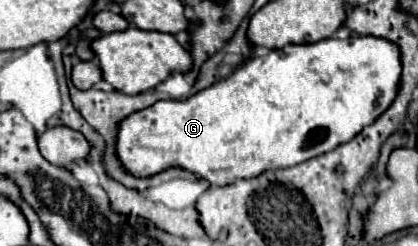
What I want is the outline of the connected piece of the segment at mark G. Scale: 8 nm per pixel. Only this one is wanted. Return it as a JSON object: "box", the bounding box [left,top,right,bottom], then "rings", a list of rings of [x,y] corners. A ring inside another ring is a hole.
{"box":[115,37,401,185],"rings":[[[351,37],[347,41],[341,39],[323,39],[317,43],[309,43],[309,45],[287,45],[281,51],[269,51],[263,57],[255,57],[253,61],[247,61],[245,65],[241,65],[239,69],[235,69],[235,73],[231,73],[231,77],[225,77],[223,81],[217,81],[215,85],[187,97],[181,101],[175,99],[167,99],[167,101],[157,101],[155,105],[141,109],[139,113],[131,113],[131,117],[125,117],[123,121],[119,121],[117,125],[117,143],[115,143],[115,155],[119,157],[121,165],[125,167],[127,173],[131,173],[133,177],[153,177],[161,171],[167,169],[183,169],[189,171],[193,175],[197,175],[199,179],[207,181],[209,185],[231,185],[231,181],[237,179],[251,179],[257,177],[265,171],[271,169],[281,169],[281,167],[293,167],[299,165],[311,157],[317,157],[321,153],[327,153],[331,149],[335,149],[341,143],[351,141],[363,127],[367,127],[369,123],[373,123],[395,99],[397,95],[397,87],[399,87],[399,77],[401,77],[401,61],[399,61],[399,49],[397,45],[393,45],[391,41],[379,39],[379,37]]]}

